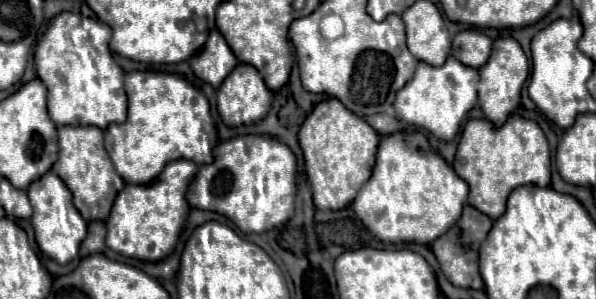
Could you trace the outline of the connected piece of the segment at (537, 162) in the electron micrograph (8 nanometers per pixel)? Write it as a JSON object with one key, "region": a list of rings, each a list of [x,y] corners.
{"region":[[[512,115],[502,127],[492,127],[488,119],[472,119],[464,125],[454,171],[464,177],[470,187],[468,203],[484,215],[496,219],[506,209],[506,199],[516,185],[550,185],[550,147],[536,121]]]}

